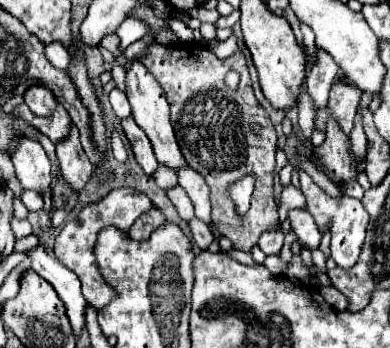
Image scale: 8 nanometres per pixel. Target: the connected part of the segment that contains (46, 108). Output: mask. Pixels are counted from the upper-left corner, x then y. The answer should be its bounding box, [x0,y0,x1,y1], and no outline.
[25,86,57,116]

